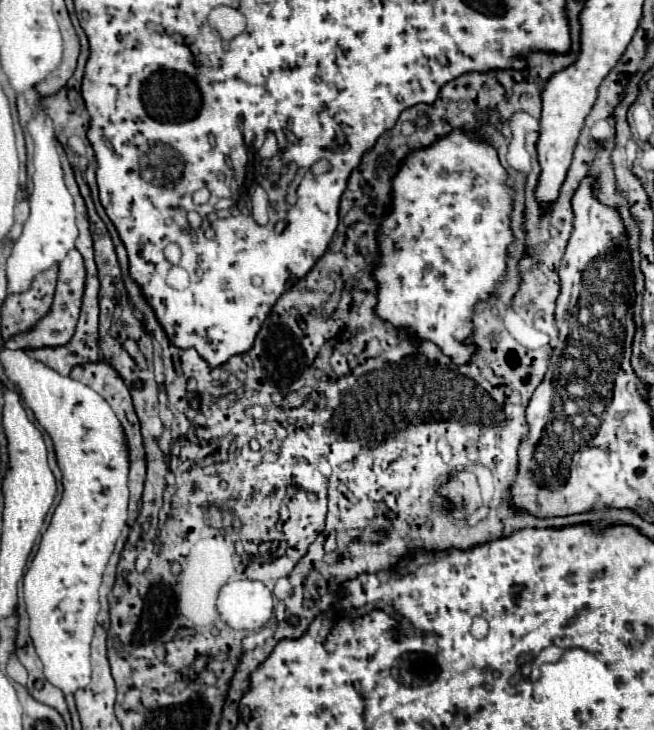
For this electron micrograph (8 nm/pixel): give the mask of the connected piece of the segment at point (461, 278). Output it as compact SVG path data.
M454 130L450 136L440 138L438 142L434 142L430 148L416 150L416 152L412 152L406 158L406 162L402 164L398 176L394 176L394 180L392 180L392 184L394 184L394 192L392 192L392 198L394 198L392 214L384 218L384 222L380 226L380 232L378 232L380 248L382 248L382 258L380 258L380 262L378 262L376 270L374 270L374 278L378 282L378 304L376 304L378 316L384 318L384 320L388 320L388 322L392 322L398 328L406 328L408 332L412 332L416 342L430 340L430 342L438 344L442 348L442 352L446 356L450 356L456 364L466 364L470 360L470 356L476 352L474 346L464 344L466 336L472 332L472 312L474 312L474 304L478 300L486 300L494 292L498 280L506 272L506 248L514 240L512 238L512 232L510 232L510 220L508 220L508 214L512 210L512 188L504 184L506 178L508 176L506 176L502 164L498 162L496 150L488 142L482 142L478 138L472 138L466 132L462 132L462 130Z

